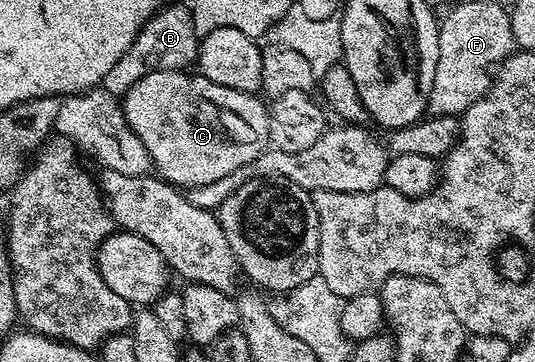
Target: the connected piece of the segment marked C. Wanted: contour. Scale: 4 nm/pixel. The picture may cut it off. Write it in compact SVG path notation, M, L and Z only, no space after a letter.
M159 70L145 75L127 93L124 93L121 97L121 104L127 125L137 135L137 139L141 139L141 143L145 143L145 151L149 151L154 172L162 180L166 181L168 185L173 185L180 190L186 191L193 187L217 183L217 179L225 179L225 175L233 175L234 173L246 170L246 165L251 165L254 161L256 164L262 158L263 154L268 152L271 139L269 135L269 109L266 104L262 105L258 101L259 99L256 94L233 91L233 87L221 87L221 83L213 83L209 79L205 79L203 76L196 75L191 71Z

